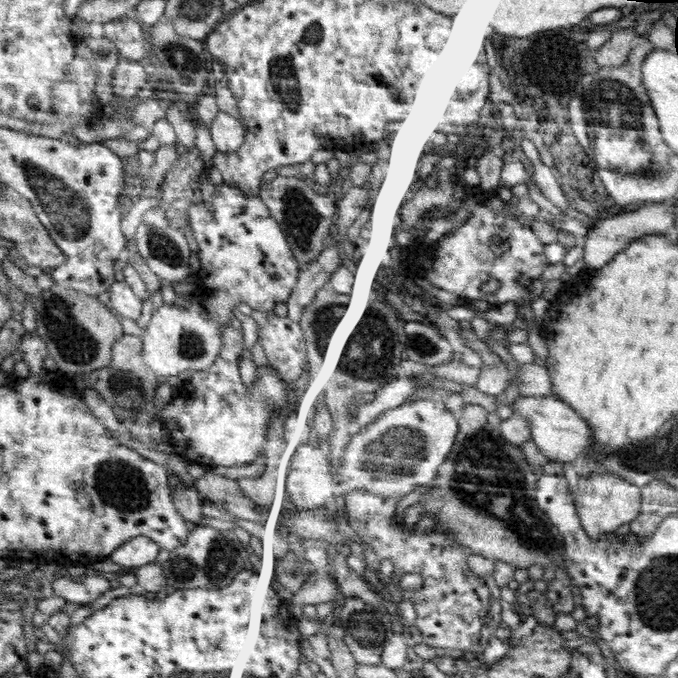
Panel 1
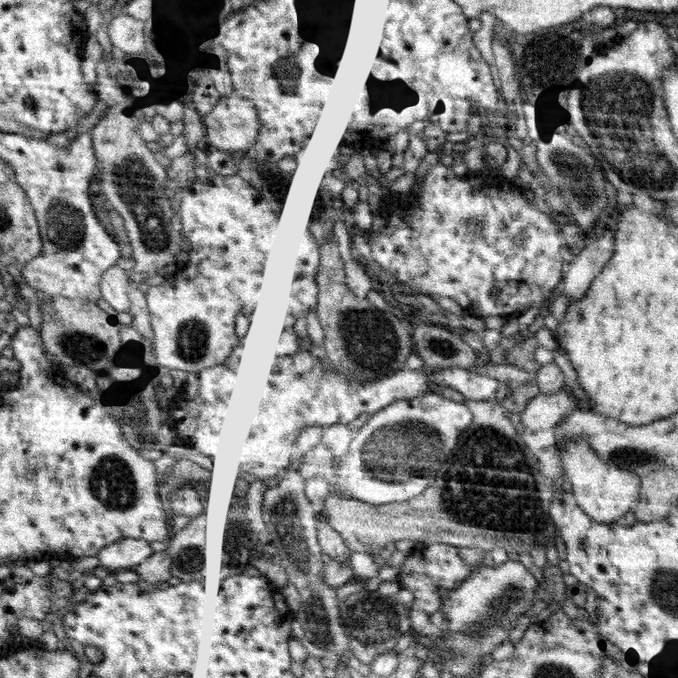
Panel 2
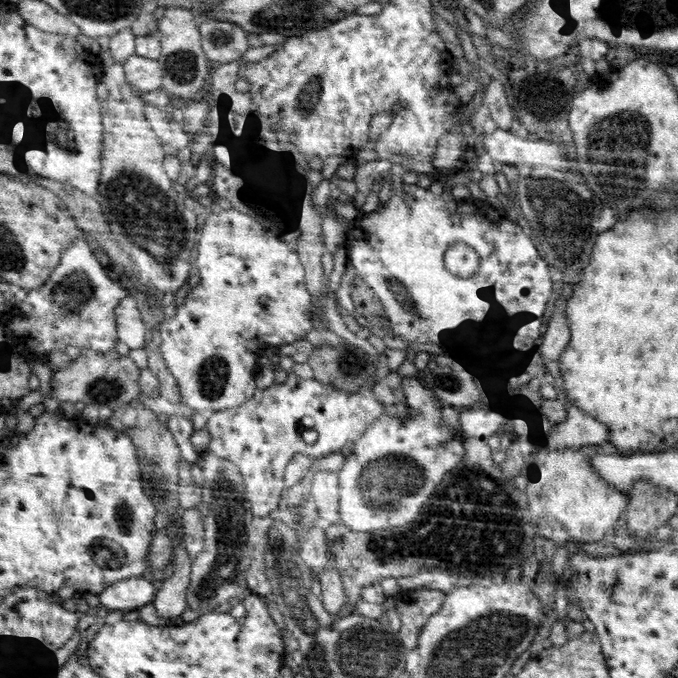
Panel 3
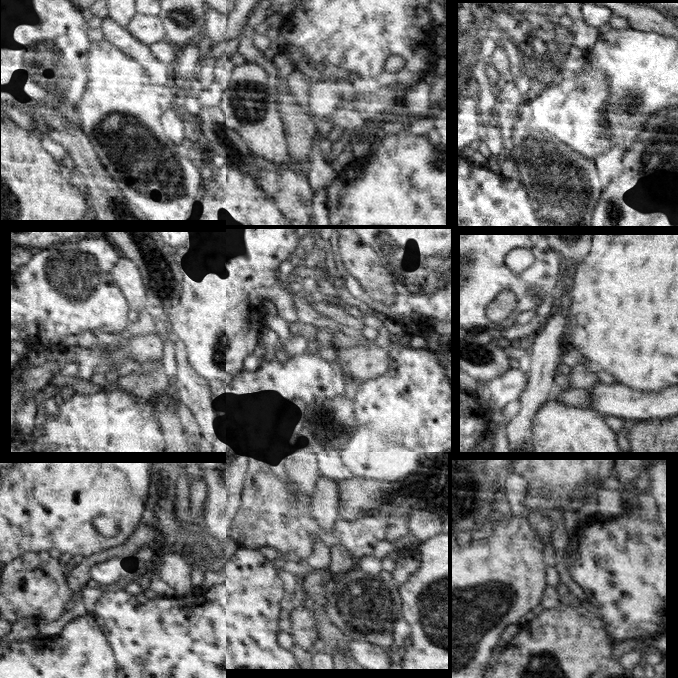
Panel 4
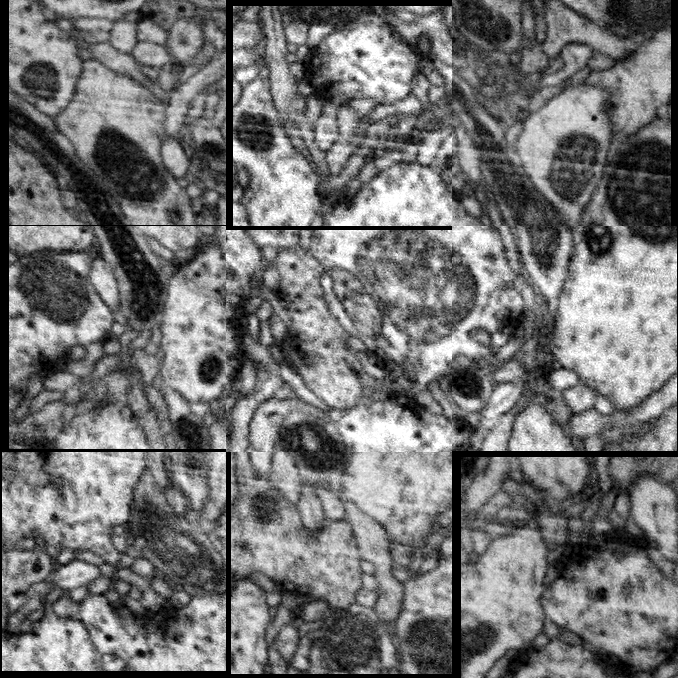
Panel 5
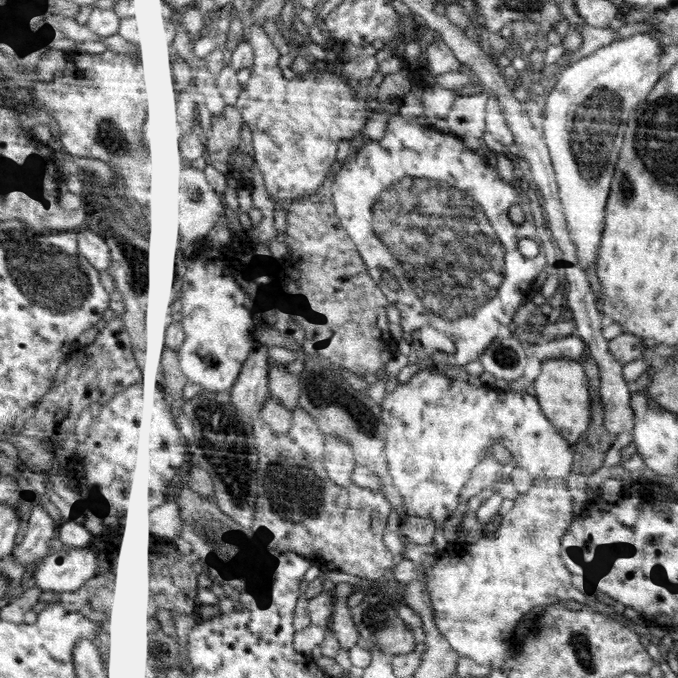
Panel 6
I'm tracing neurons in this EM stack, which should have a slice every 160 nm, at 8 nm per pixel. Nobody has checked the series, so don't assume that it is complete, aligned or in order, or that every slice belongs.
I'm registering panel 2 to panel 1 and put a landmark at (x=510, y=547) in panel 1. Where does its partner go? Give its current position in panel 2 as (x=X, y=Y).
(x=516, y=548)

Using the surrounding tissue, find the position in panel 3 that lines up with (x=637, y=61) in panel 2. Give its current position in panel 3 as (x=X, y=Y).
(x=634, y=99)

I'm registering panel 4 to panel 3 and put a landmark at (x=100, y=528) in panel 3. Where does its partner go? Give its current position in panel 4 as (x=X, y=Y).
(x=100, y=502)

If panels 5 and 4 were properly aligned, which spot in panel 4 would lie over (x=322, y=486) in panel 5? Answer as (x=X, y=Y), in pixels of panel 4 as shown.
(x=333, y=452)

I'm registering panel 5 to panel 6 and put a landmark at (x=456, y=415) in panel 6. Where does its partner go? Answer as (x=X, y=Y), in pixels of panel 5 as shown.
(x=422, y=451)

